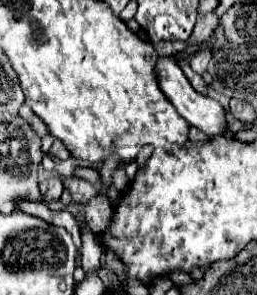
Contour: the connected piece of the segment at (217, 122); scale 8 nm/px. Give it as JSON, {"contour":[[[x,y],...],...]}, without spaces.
{"contour":[[[158,57],[154,65],[162,93],[172,101],[176,111],[194,127],[202,129],[208,137],[224,135],[226,117],[218,101],[200,95],[192,89],[190,81],[182,75],[180,65],[172,57]]]}

